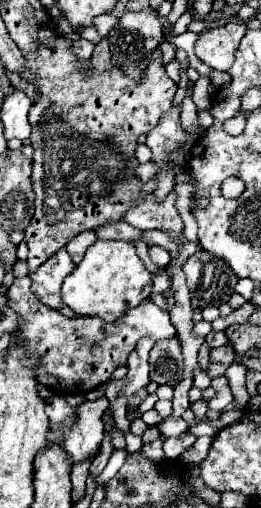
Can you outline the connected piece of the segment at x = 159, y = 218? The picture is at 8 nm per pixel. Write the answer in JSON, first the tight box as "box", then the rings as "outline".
{"box":[122,191,184,241],"outline":[[[174,191],[162,203],[156,203],[154,193],[148,195],[144,203],[130,207],[130,213],[126,213],[122,221],[136,229],[162,229],[174,241],[184,233],[184,223],[174,207]]]}

